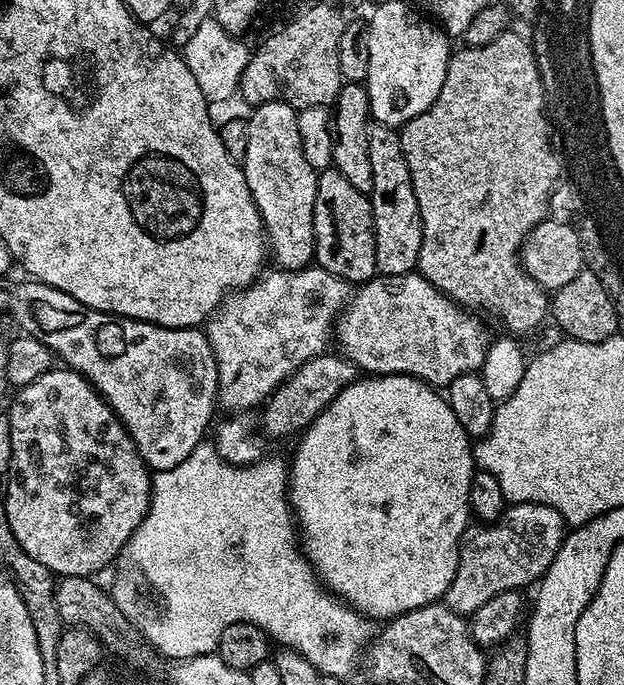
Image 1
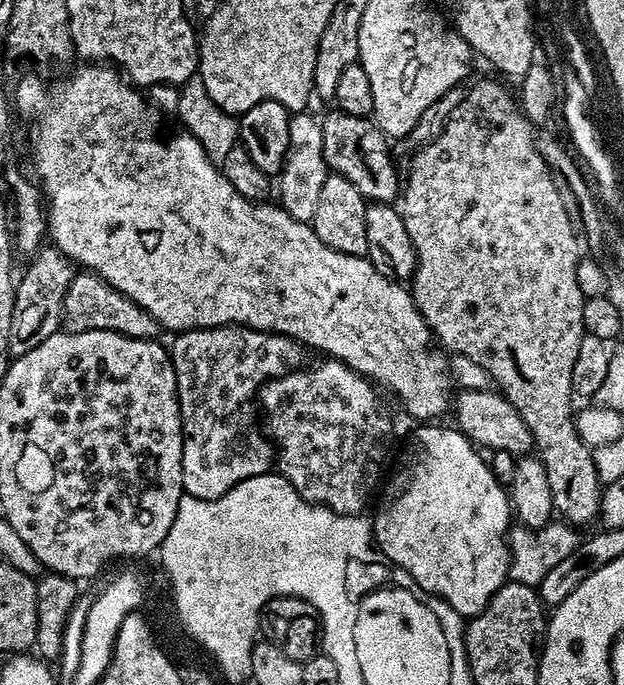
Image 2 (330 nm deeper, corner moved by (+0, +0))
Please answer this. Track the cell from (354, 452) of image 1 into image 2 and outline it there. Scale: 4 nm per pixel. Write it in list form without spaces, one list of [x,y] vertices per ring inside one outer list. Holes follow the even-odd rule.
[[[440,422],[416,426],[404,452],[405,464],[389,484],[387,481],[383,485],[384,505],[372,520],[374,543],[384,558],[406,570],[422,590],[441,596],[461,618],[479,614],[509,579],[508,534],[514,520],[513,508],[505,485],[496,481],[491,466],[479,454],[477,445],[455,426],[443,428]]]

